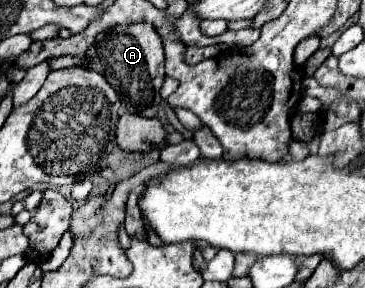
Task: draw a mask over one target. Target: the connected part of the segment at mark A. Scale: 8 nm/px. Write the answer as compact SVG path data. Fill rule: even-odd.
M148 22L118 24L106 32L100 32L84 56L60 56L52 60L54 70L64 66L88 66L90 70L100 72L118 92L128 112L140 114L144 118L154 118L158 114L162 102L160 86L166 74L164 74L162 40L152 24Z

